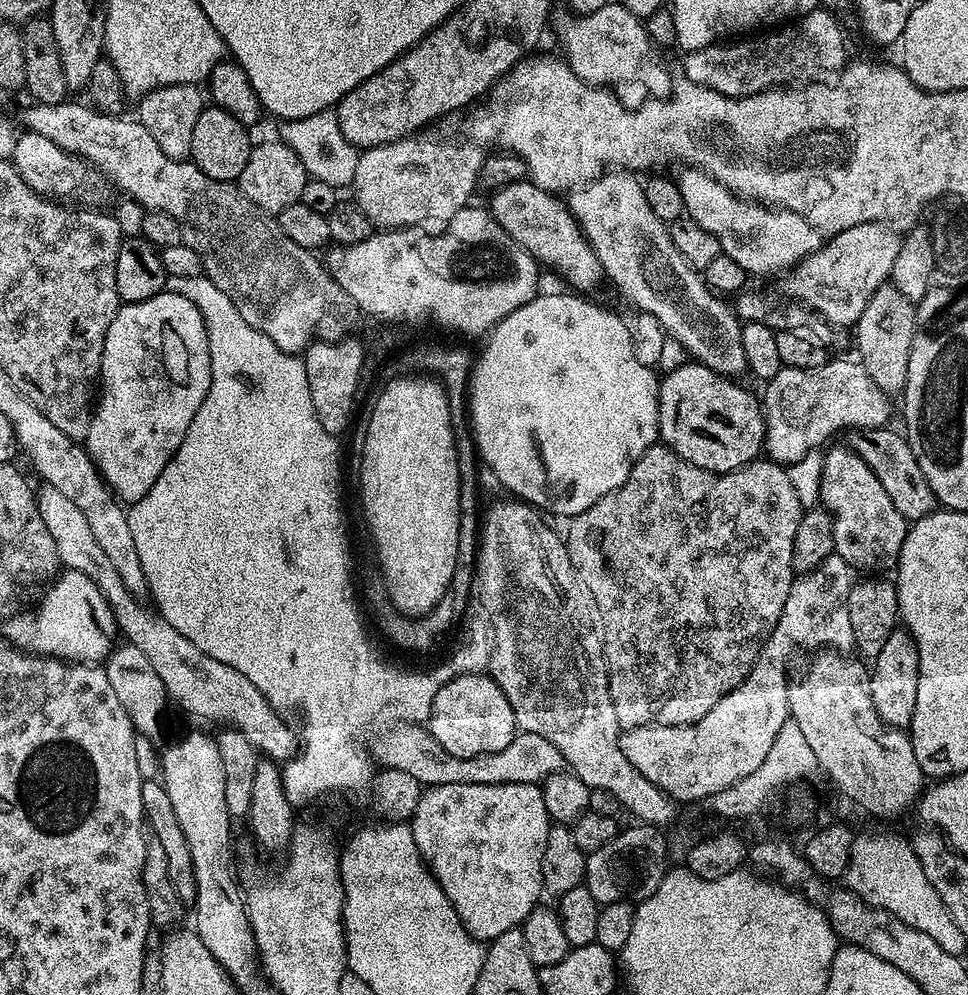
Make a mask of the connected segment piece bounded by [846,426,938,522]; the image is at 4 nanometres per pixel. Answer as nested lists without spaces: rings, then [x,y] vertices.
[[[892,426],[854,428],[847,433],[846,444],[854,454],[858,454],[858,458],[862,458],[862,462],[866,462],[866,466],[870,466],[870,470],[874,470],[874,478],[882,482],[890,502],[894,502],[894,510],[909,522],[921,520],[937,511],[938,501],[930,490],[930,482],[926,482],[926,474],[922,474],[922,466],[918,466],[918,458],[914,458],[914,450],[910,450],[907,435],[897,432]]]

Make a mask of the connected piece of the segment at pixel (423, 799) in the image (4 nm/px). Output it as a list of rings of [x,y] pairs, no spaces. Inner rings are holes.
[[[437,784],[425,787],[420,793],[420,801],[414,810],[410,821],[414,842],[418,846],[420,856],[432,871],[432,877],[442,886],[446,898],[454,906],[460,921],[466,926],[470,935],[478,941],[490,942],[498,938],[498,934],[506,934],[506,930],[520,928],[525,918],[541,903],[540,896],[544,892],[542,882],[542,850],[546,850],[546,834],[550,827],[546,802],[540,784],[447,784],[438,786]]]

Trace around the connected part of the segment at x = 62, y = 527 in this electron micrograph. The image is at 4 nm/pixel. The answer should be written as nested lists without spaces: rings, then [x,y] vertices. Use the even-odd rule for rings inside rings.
[[[44,484],[41,489],[36,492],[38,514],[42,514],[42,522],[46,522],[46,530],[50,530],[50,538],[54,538],[54,546],[60,555],[61,565],[73,572],[86,574],[98,586],[98,590],[104,595],[106,602],[112,607],[113,614],[116,615],[116,627],[119,635],[121,637],[124,635],[123,639],[127,643],[138,646],[138,650],[142,650],[142,654],[146,654],[150,666],[154,666],[154,670],[158,670],[158,678],[162,678],[164,689],[168,691],[169,701],[175,707],[177,704],[178,707],[185,708],[192,716],[201,716],[204,720],[218,720],[222,726],[238,729],[242,734],[246,734],[246,738],[250,738],[250,742],[256,747],[257,752],[263,754],[267,759],[277,762],[291,760],[298,751],[297,729],[295,727],[292,729],[284,721],[287,719],[270,706],[270,702],[264,697],[262,690],[258,690],[258,686],[254,686],[254,682],[250,682],[250,678],[246,678],[246,674],[238,674],[238,670],[234,670],[234,666],[226,666],[222,662],[218,662],[218,658],[210,658],[210,654],[202,654],[202,650],[198,650],[198,646],[194,646],[194,642],[190,642],[190,638],[182,638],[182,634],[178,634],[178,630],[174,630],[174,626],[170,626],[170,622],[162,619],[159,612],[153,610],[147,603],[144,605],[144,602],[141,602],[134,594],[130,594],[130,590],[126,590],[122,578],[118,578],[118,570],[114,570],[110,558],[106,558],[102,546],[98,546],[94,533],[90,531],[90,525],[86,522],[86,517],[82,515],[82,510],[78,510],[78,506],[74,506],[74,502],[70,502],[70,498],[66,498],[66,494],[54,490],[54,486]]]

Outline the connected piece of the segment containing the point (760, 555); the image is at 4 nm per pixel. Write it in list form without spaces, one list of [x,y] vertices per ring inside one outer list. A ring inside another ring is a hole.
[[[657,442],[645,450],[638,462],[634,462],[626,482],[622,482],[618,490],[594,502],[590,510],[571,517],[569,524],[572,525],[568,528],[568,536],[566,532],[570,562],[579,572],[580,579],[584,581],[588,593],[592,596],[594,612],[598,617],[598,631],[604,642],[610,698],[614,702],[614,714],[618,714],[621,729],[655,724],[661,718],[668,726],[698,722],[698,718],[702,718],[702,714],[706,714],[714,706],[714,702],[718,702],[718,698],[737,688],[752,668],[753,662],[760,655],[760,649],[764,647],[764,641],[768,639],[769,632],[782,614],[782,606],[786,606],[786,598],[790,594],[794,579],[794,533],[798,530],[802,507],[787,472],[785,465],[767,458],[754,459],[732,472],[702,470],[683,460],[667,444]]]

